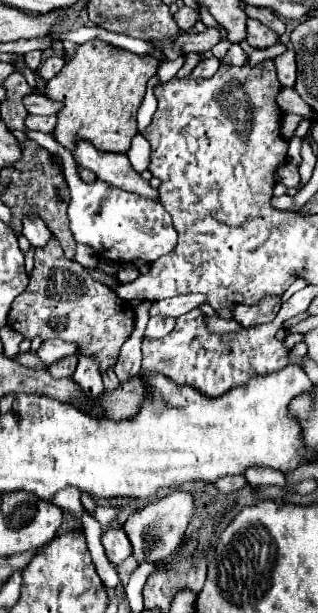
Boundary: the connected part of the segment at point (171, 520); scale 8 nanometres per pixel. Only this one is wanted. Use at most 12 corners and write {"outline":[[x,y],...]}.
{"outline":[[175,490],[123,522],[137,562],[173,556],[195,512]]}

